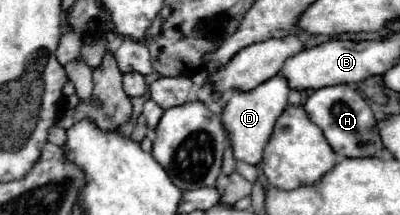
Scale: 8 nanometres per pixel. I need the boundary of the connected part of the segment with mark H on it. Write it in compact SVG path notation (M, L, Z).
M333 85L317 89L303 105L309 119L323 131L329 145L341 157L379 157L383 147L375 133L375 117L367 101L351 85Z

